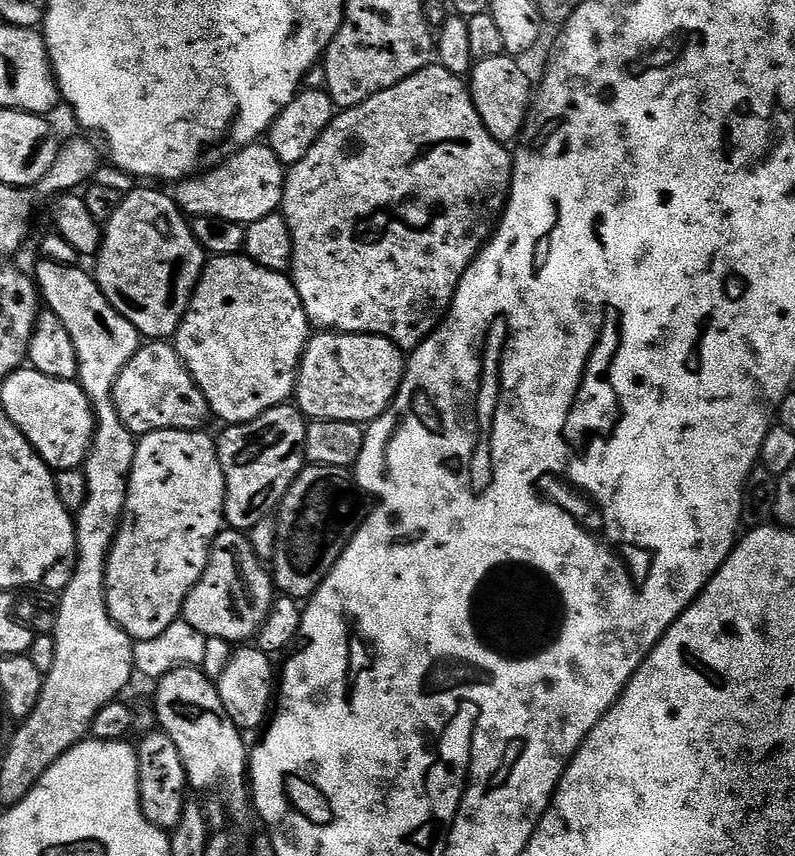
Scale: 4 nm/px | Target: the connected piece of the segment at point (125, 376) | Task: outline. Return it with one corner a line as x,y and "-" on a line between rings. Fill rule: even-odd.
148,342
135,352
118,374
110,389
116,416
136,438
148,438
151,432
192,432
208,420
208,399
192,380
192,375
168,342

